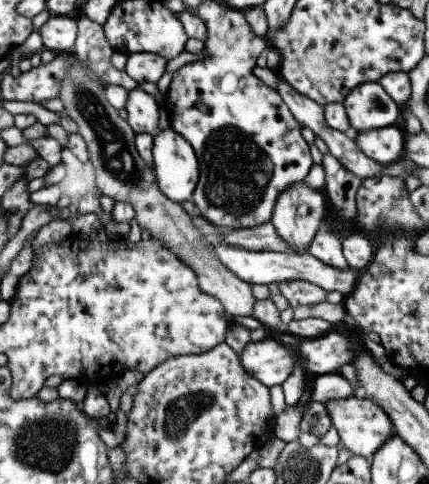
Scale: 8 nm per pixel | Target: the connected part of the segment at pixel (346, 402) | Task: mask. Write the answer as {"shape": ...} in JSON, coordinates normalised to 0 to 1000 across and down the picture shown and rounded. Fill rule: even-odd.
{"shape":[[[821,816],[814,822],[767,824],[755,841],[786,890],[790,913],[818,940],[862,948],[886,917],[921,895],[900,853],[844,818]]]}

